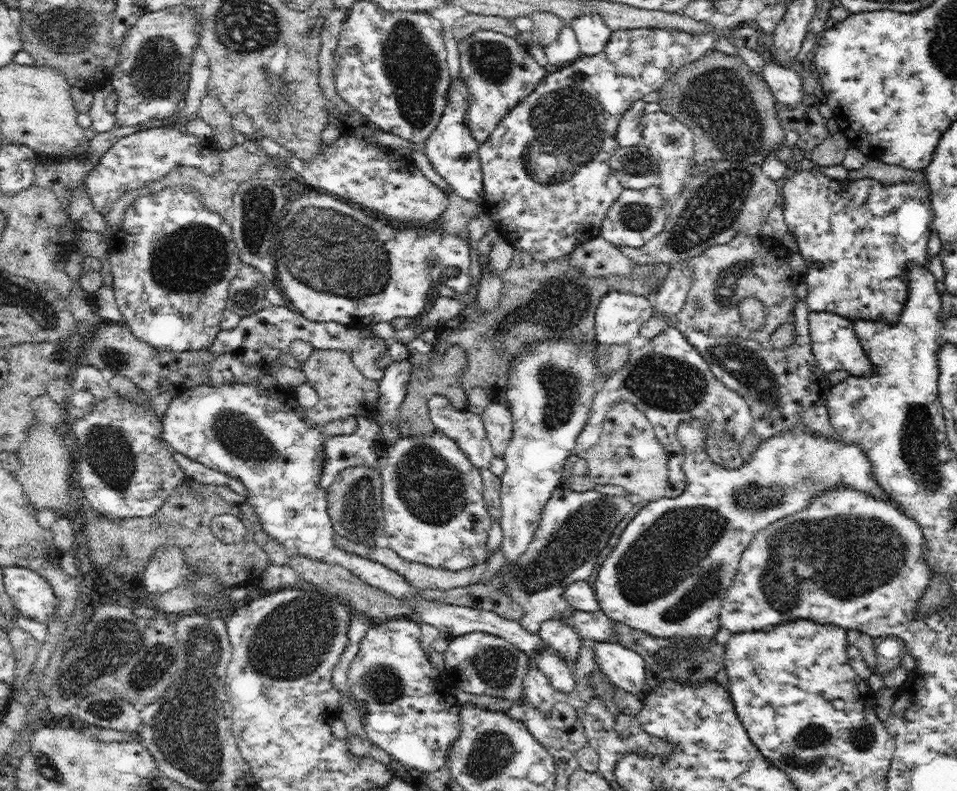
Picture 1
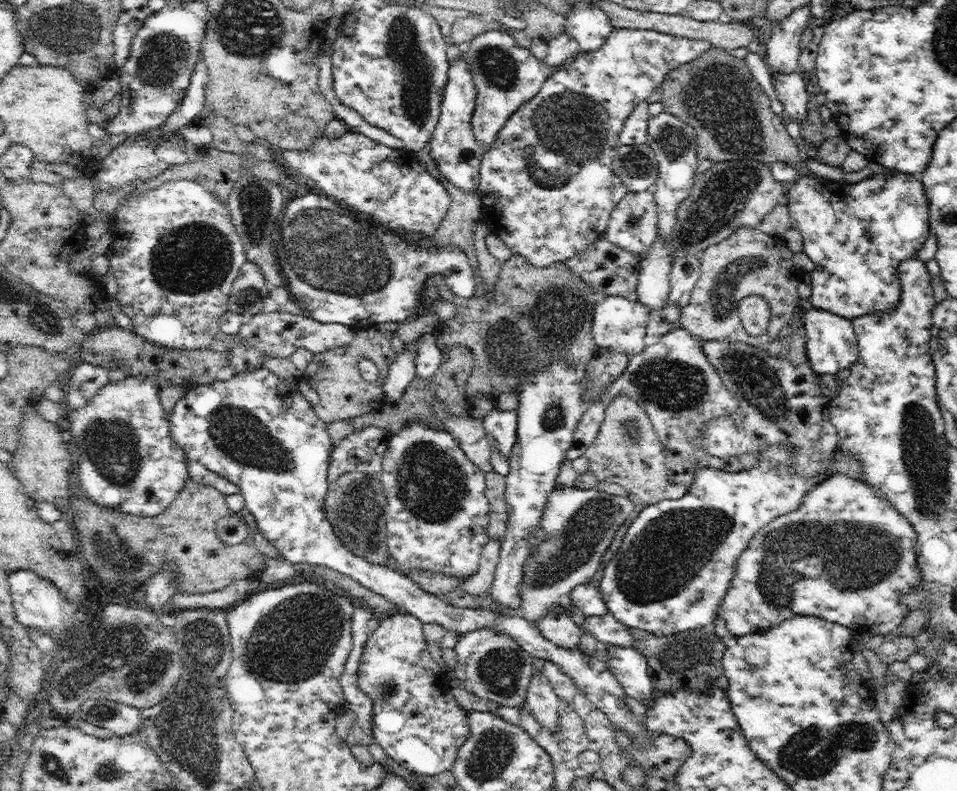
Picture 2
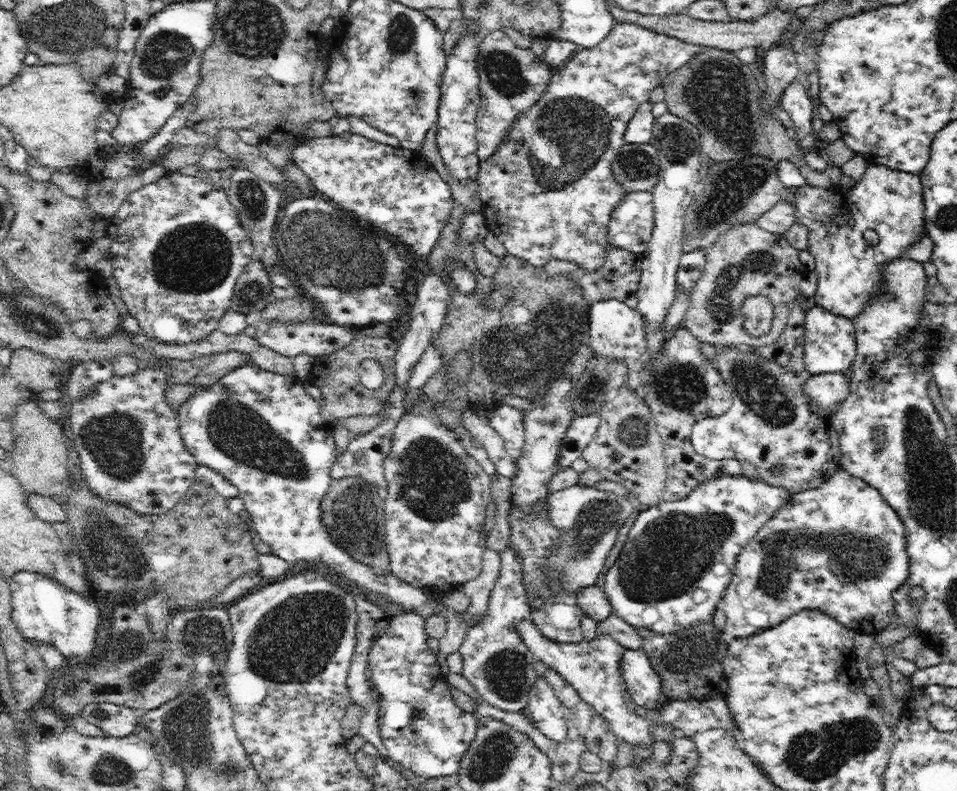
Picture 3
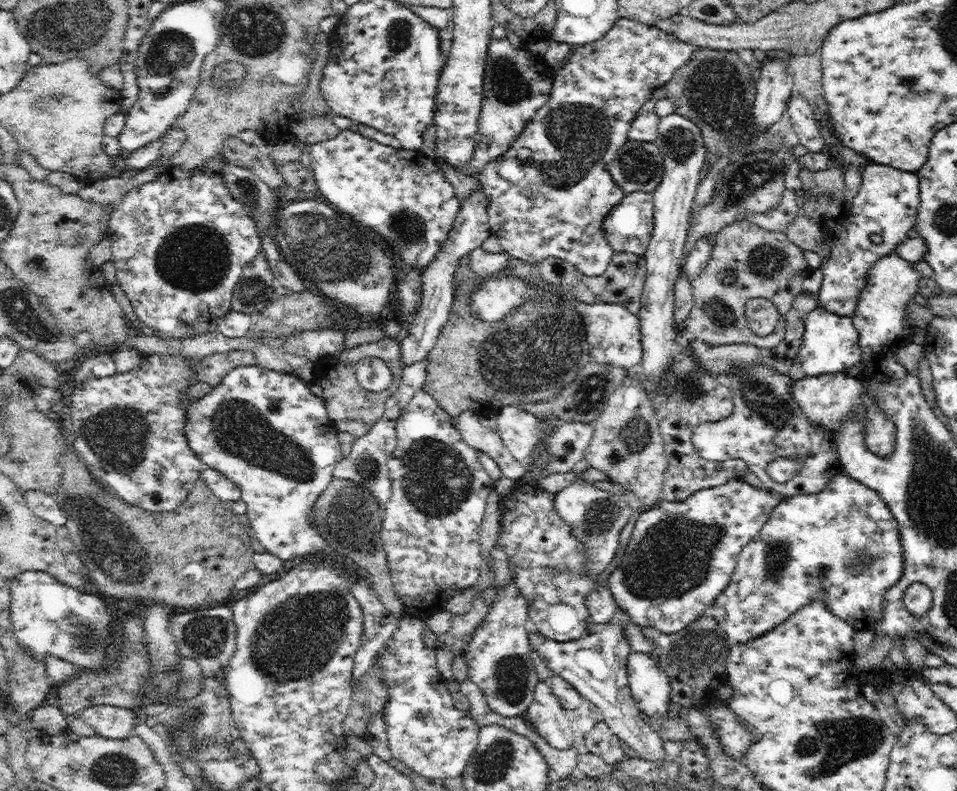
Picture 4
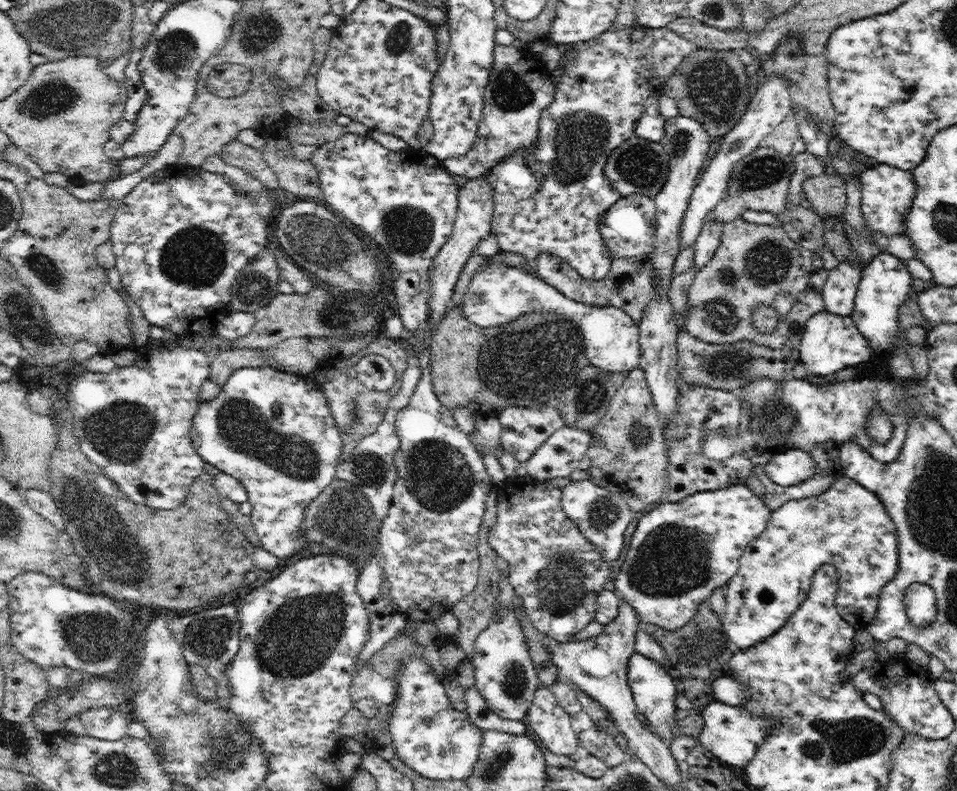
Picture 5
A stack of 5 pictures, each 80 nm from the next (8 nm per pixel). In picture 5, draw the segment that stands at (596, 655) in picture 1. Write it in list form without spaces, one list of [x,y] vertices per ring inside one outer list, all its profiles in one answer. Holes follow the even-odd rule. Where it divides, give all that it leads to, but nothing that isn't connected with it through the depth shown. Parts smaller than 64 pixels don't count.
[[[634,653],[629,658],[627,672],[627,681],[633,692],[633,699],[637,704],[637,709],[642,713],[651,724],[650,729],[655,732],[668,745],[672,739],[676,738],[674,735],[674,728],[676,728],[676,709],[674,702],[676,700],[675,684],[672,677],[666,672],[662,664],[646,658],[643,654]]]

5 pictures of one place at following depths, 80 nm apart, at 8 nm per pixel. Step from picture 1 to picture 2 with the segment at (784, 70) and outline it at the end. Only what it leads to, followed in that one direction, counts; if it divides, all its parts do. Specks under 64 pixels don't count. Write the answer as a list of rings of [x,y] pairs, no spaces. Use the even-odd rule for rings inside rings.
[[[802,74],[772,75],[772,82],[778,100],[783,104],[785,112],[797,118],[806,120],[808,116],[808,91]]]

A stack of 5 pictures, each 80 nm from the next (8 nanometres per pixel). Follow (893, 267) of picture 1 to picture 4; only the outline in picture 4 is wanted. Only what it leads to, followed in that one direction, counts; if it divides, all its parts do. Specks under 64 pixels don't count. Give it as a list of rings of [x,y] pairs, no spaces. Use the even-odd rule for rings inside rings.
[[[870,162],[864,166],[862,184],[858,194],[850,200],[850,206],[818,196],[813,198],[804,191],[803,206],[799,213],[810,217],[820,225],[824,239],[830,243],[830,256],[822,258],[819,268],[824,281],[819,290],[818,304],[840,316],[851,317],[856,310],[858,297],[868,282],[872,265],[887,254],[892,254],[897,246],[905,241],[915,230],[918,207],[920,206],[920,187],[917,173],[894,168],[890,165]],[[872,234],[880,234],[882,242],[875,244]]]

